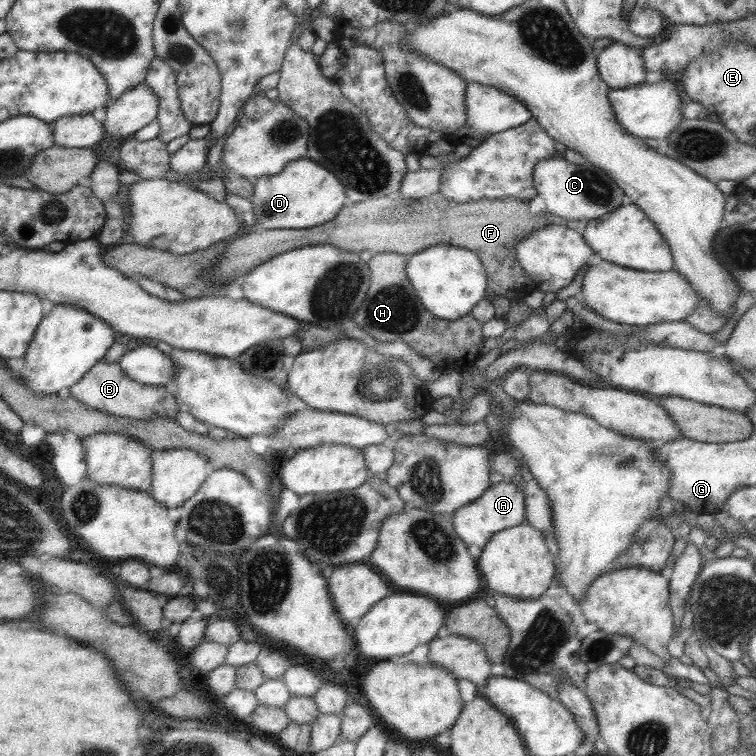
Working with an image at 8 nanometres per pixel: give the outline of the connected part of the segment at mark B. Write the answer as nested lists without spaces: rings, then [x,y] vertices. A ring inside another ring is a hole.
[[[116,362],[96,363],[85,375],[69,388],[70,396],[80,404],[106,412],[120,418],[136,420],[152,420],[153,418],[170,418],[176,420],[179,411],[176,397],[164,385],[147,385],[136,380],[130,380]]]

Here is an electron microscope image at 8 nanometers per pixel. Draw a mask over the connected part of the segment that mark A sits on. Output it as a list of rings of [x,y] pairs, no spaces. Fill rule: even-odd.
[[[509,481],[490,486],[475,502],[458,509],[452,515],[453,527],[458,538],[466,544],[468,553],[476,559],[486,547],[493,534],[526,522],[525,497],[521,490]]]

